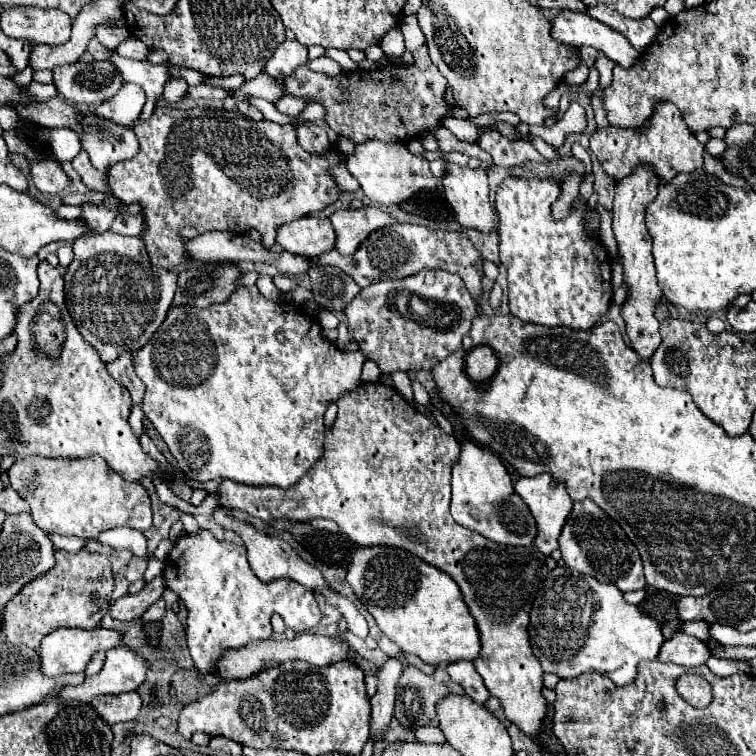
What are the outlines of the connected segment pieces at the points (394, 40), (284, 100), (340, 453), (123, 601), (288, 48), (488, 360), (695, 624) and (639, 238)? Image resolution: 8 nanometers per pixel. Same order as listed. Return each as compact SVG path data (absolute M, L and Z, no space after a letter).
M394 25L394 27L382 37L380 47L382 47L386 53L396 55L396 57L400 57L400 55L404 53L404 37L402 37L402 31L400 31L398 25Z
M280 97L280 99L274 101L274 107L276 107L280 113L286 113L286 115L298 115L304 105L306 105L306 101L294 99L294 97Z
M380 381L360 383L354 391L338 397L336 405L336 421L332 427L324 429L326 437L322 457L294 487L284 491L280 487L252 487L224 479L216 489L218 507L228 511L238 509L262 521L292 519L304 523L316 517L334 519L342 533L346 533L358 545L394 545L448 573L458 583L462 597L478 625L482 651L472 661L476 671L484 679L490 695L500 699L506 719L536 741L548 713L548 701L542 695L544 671L528 643L528 615L532 601L536 599L538 589L548 575L546 555L536 547L524 549L494 543L454 523L450 515L450 471L460 457L458 441L452 435L446 435L416 407L412 407L394 387L386 387Z
M158 575L154 577L140 593L136 595L124 595L118 601L110 605L110 615L120 621L134 621L138 619L154 601L162 597L166 589L166 577Z
M284 41L280 43L272 57L266 61L266 67L264 67L264 73L268 73L270 77L278 77L278 79L284 79L286 75L290 75L294 71L294 67L302 65L308 61L308 49L298 43L298 41Z
M478 345L478 347L470 349L466 359L468 359L468 375L476 383L488 381L494 375L496 367L498 367L494 351L490 347L486 347L486 345Z
M684 621L684 623L680 623L680 631L682 633L692 633L694 637L698 637L698 639L710 639L710 635L708 635L708 625L704 623L704 621Z
M638 167L634 175L628 175L626 179L620 179L616 183L616 197L614 197L614 237L618 241L618 251L622 257L622 269L624 269L624 285L626 285L626 301L622 303L622 319L626 321L626 335L630 339L632 349L640 355L640 359L650 361L654 351L660 345L660 333L658 333L658 321L654 317L654 305L662 299L662 291L656 281L656 271L654 271L654 261L650 253L650 233L644 223L644 213L646 205L654 201L658 185L662 181L654 179L646 167Z

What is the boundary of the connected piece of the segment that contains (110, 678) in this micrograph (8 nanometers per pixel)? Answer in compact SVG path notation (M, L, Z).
M128 647L110 649L106 653L100 673L86 677L80 685L68 685L58 693L60 701L80 701L90 703L98 695L118 695L126 691L136 691L144 681L146 661L134 655Z

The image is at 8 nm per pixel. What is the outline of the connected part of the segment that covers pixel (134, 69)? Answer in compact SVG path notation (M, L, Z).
M108 49L108 53L110 53L110 61L118 69L122 81L124 83L136 83L136 85L140 85L146 91L148 103L142 109L146 113L150 113L154 109L154 103L162 95L162 87L164 87L166 77L170 73L176 75L176 77L186 79L188 85L202 85L202 79L206 77L206 75L196 73L196 71L180 71L178 67L170 67L170 63L166 63L166 65L152 65L148 61L126 59L126 57L120 57L116 53L116 49Z

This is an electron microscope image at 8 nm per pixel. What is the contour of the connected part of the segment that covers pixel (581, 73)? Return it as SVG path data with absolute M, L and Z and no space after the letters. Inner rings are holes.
M580 61L578 69L574 69L574 71L570 71L570 73L564 75L564 83L566 85L582 85L586 79L588 79L588 69L586 69L584 61Z

